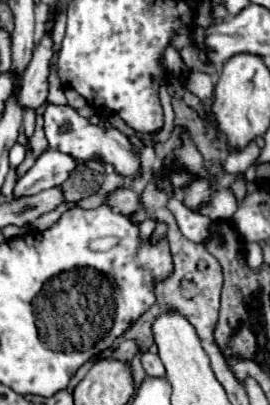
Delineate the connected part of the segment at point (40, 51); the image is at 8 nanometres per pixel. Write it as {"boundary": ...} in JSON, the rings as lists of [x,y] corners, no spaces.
{"boundary":[[[47,23],[45,35],[33,49],[33,57],[23,73],[23,83],[17,95],[17,103],[27,111],[27,109],[37,109],[45,103],[49,83],[47,83],[47,73],[49,73],[49,59],[53,55],[51,51],[51,29],[53,25]]]}

